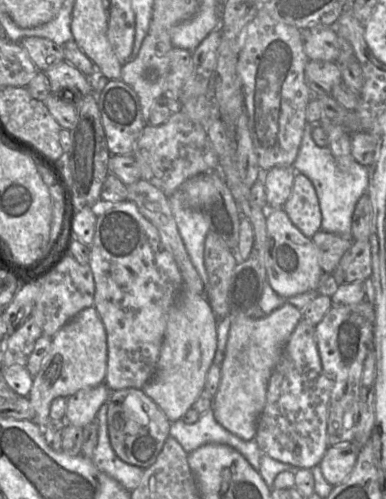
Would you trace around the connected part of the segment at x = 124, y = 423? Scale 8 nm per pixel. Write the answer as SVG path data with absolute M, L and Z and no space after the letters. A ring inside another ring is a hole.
M126 388L112 391L107 406L108 434L116 455L127 464L143 469L150 467L169 436L171 422L142 389Z

